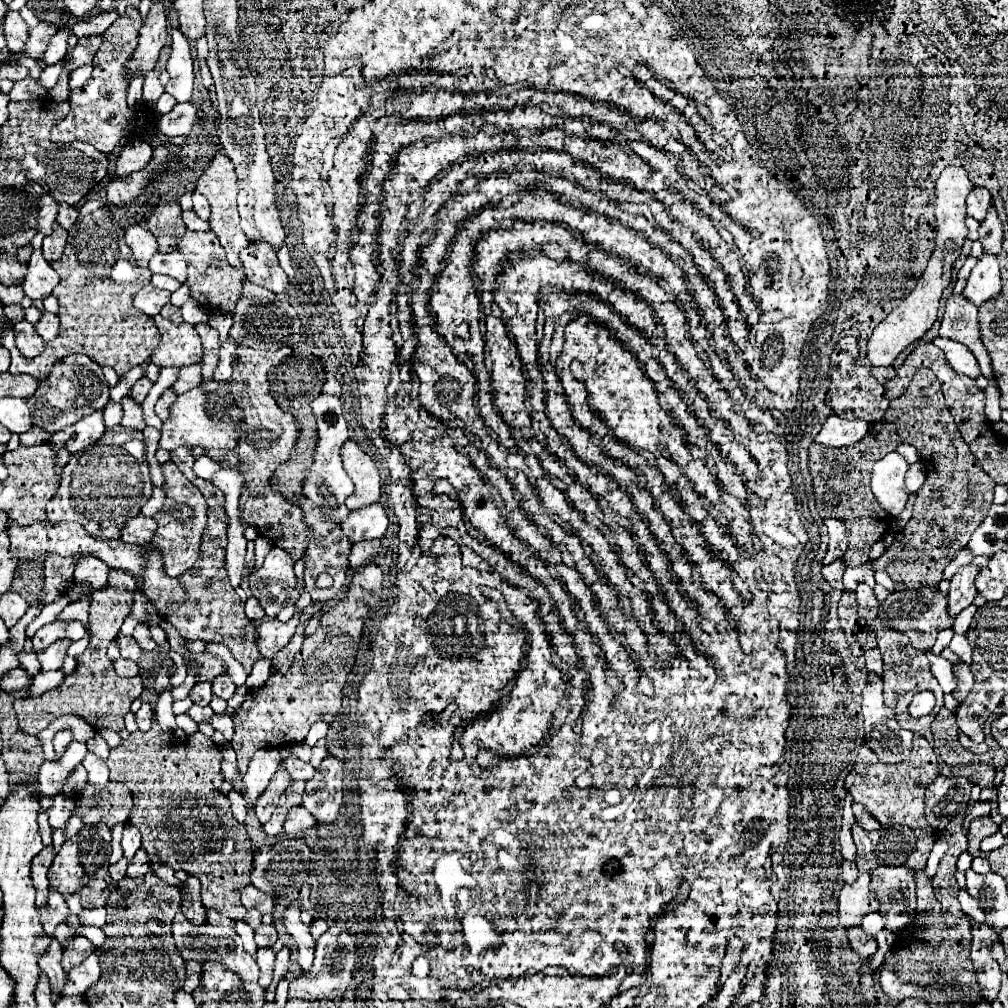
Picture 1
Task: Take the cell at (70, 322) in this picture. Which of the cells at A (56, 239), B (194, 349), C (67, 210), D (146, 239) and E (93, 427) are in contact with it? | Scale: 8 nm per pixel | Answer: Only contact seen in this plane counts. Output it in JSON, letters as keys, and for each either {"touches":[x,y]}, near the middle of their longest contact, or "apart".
{"A":{"touches":[64,249]},"B":{"touches":[160,337]},"C":{"touches":[76,219]},"D":{"touches":[132,252]},"E":"apart"}

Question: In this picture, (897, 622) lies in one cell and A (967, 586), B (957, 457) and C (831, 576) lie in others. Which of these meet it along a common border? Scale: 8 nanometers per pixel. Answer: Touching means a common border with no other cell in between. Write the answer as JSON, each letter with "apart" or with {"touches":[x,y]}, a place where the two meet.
{"A":{"touches":[946,607]},"B":{"touches":[916,589]},"C":"apart"}

